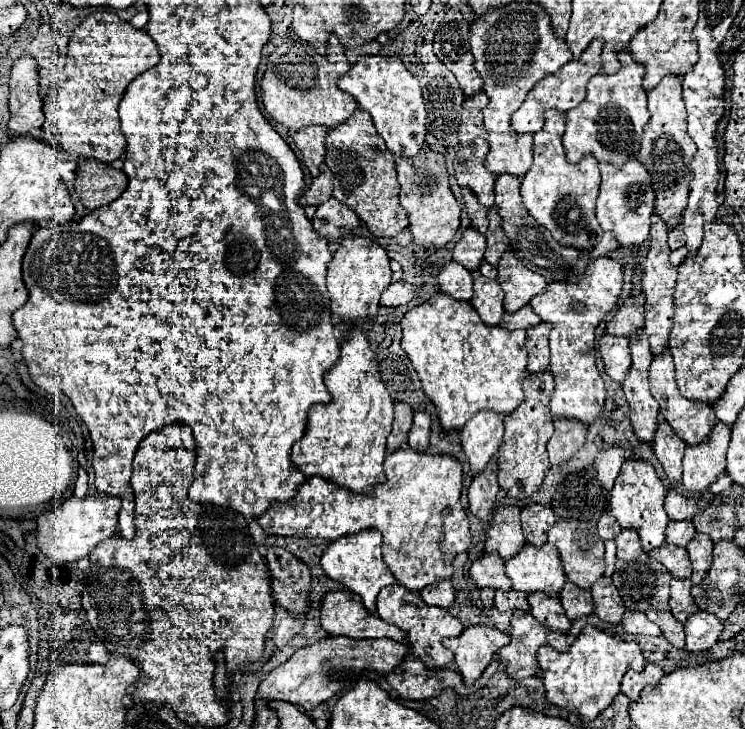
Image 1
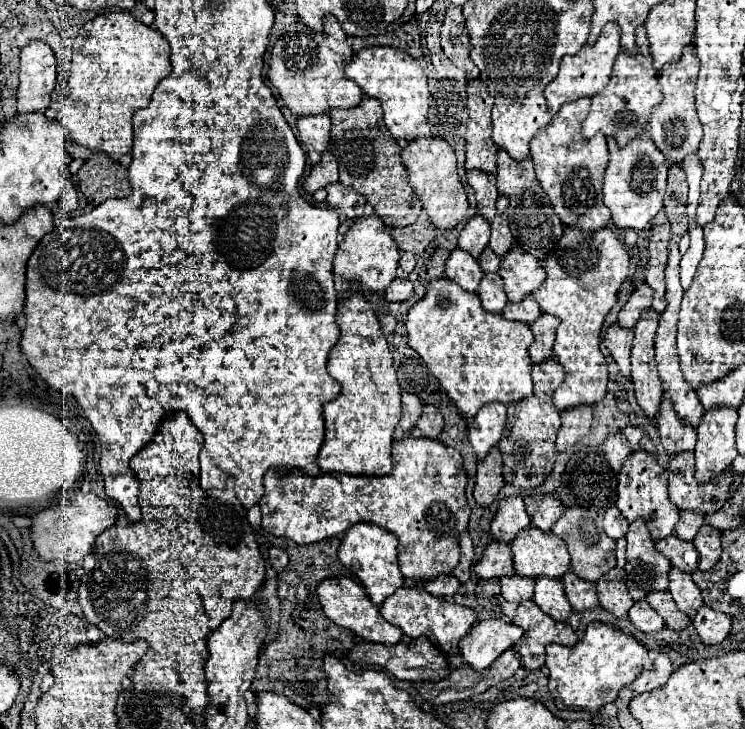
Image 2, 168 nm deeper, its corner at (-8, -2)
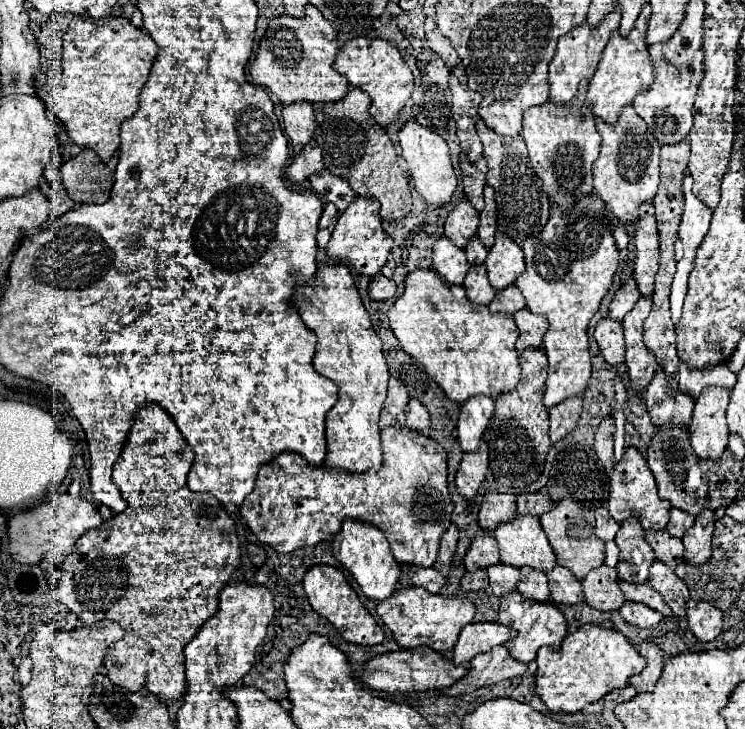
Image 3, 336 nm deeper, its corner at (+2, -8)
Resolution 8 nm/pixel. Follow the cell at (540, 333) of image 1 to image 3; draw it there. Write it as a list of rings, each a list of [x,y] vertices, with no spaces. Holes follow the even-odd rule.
[[[527,308],[517,312],[515,324],[519,328],[519,340],[517,340],[517,350],[523,352],[525,348],[541,348],[543,336],[547,332],[547,318],[529,312]]]

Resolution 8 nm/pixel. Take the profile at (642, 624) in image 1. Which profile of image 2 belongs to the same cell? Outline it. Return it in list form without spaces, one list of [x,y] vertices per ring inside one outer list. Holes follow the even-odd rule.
[[[639,600],[631,606],[629,610],[629,618],[631,622],[643,630],[643,632],[653,632],[653,630],[661,630],[665,626],[663,618],[645,602],[645,600]]]

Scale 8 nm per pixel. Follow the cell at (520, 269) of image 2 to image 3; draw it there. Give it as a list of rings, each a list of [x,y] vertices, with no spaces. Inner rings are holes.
[[[497,232],[495,244],[489,248],[489,256],[485,260],[485,266],[489,272],[491,286],[497,292],[503,292],[511,284],[515,284],[515,280],[521,276],[521,272],[525,272],[523,250],[511,238]]]

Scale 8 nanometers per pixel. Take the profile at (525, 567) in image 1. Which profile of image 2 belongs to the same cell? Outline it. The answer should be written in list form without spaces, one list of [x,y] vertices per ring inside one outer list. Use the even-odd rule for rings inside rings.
[[[527,526],[511,542],[515,572],[537,578],[561,578],[569,570],[567,544],[553,532],[543,532],[537,526]]]

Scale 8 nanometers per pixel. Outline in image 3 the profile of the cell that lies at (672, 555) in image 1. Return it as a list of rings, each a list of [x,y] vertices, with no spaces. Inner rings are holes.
[[[647,530],[647,542],[653,548],[657,560],[661,560],[663,564],[667,564],[669,568],[677,568],[677,564],[681,564],[683,560],[683,542],[679,538],[669,536],[665,530],[661,532],[653,532]]]

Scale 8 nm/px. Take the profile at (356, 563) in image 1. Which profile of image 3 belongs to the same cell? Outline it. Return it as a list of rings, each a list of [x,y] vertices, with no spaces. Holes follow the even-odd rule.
[[[345,520],[341,530],[335,534],[333,556],[345,570],[349,570],[353,574],[353,578],[357,580],[357,584],[361,586],[363,594],[369,600],[379,602],[393,594],[395,584],[401,576],[401,568],[389,550],[389,542],[387,542],[385,534],[379,528],[375,528],[373,524],[359,522],[359,520]]]

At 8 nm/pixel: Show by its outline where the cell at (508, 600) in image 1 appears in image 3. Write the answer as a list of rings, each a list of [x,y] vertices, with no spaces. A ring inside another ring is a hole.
[[[497,564],[497,566],[491,566],[487,570],[487,574],[489,574],[491,592],[497,598],[503,598],[509,592],[515,592],[517,590],[517,580],[519,580],[519,570],[517,568],[505,566],[505,564]]]

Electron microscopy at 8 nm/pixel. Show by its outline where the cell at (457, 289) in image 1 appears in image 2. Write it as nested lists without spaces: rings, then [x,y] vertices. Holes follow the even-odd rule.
[[[455,248],[445,262],[445,276],[457,282],[463,290],[475,292],[483,278],[483,270],[477,258],[473,258],[467,250]]]

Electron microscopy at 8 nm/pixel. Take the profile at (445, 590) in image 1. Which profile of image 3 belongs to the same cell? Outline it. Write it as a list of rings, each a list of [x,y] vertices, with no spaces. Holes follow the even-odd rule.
[[[411,566],[409,568],[409,578],[413,586],[421,586],[429,592],[439,592],[445,584],[445,578],[435,570],[435,568],[421,568],[421,566]]]

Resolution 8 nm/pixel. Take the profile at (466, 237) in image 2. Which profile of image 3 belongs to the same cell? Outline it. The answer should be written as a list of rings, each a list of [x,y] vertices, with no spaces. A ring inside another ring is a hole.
[[[463,198],[455,206],[455,210],[449,212],[445,220],[445,236],[459,248],[465,248],[469,238],[475,236],[477,226],[479,226],[479,212],[471,206],[467,198]]]

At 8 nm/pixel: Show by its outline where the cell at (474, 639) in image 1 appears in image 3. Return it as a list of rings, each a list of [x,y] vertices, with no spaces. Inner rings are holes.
[[[483,622],[483,624],[467,624],[459,640],[453,648],[453,664],[465,664],[477,654],[489,652],[493,646],[507,644],[517,636],[515,630],[499,624],[499,622]]]

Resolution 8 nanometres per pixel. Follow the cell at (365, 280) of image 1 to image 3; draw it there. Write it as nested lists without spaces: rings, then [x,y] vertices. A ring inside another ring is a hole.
[[[357,196],[353,200],[353,204],[345,212],[339,214],[339,218],[335,222],[335,230],[331,234],[331,240],[325,248],[325,252],[327,252],[329,260],[341,262],[341,264],[353,268],[357,274],[373,278],[385,266],[391,248],[393,248],[393,240],[385,234],[385,230],[381,226],[379,202],[373,198]]]

